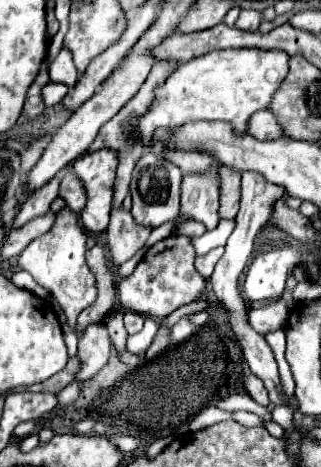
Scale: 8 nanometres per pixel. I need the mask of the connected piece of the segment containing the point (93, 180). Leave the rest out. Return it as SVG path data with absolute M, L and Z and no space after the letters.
M100 149L96 153L86 153L74 163L76 175L86 191L86 207L82 209L80 219L84 223L84 229L90 233L102 233L108 229L116 167L116 149Z

